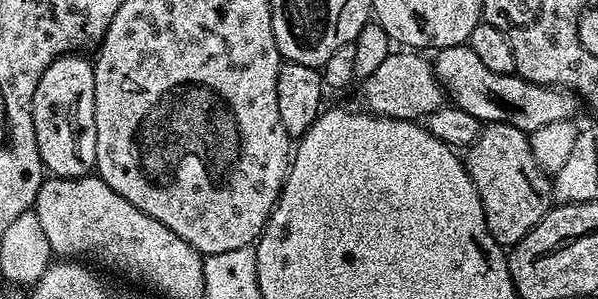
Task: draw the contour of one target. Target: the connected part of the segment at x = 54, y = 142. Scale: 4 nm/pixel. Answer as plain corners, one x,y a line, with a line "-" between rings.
70,53
59,56
50,65
49,69
45,69
45,73
41,73
37,76
37,89
33,93
33,129
37,133
37,149
39,150
39,156
43,162
44,168
52,176
60,179
80,179
83,175
92,174
97,167
97,156
99,150
97,149
97,125
95,124
95,68
92,60
82,59
82,54

